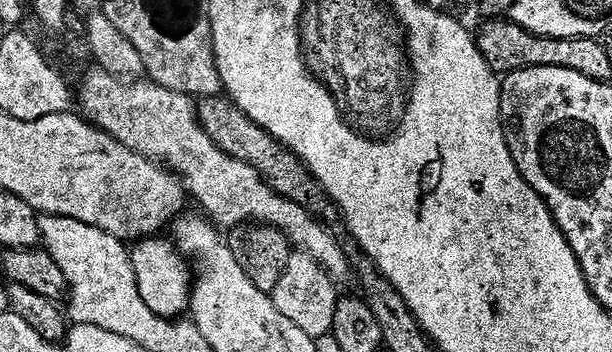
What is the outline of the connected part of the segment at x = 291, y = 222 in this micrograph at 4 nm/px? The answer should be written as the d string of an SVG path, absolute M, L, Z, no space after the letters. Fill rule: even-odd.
M93 66L80 79L80 95L78 91L79 110L83 118L89 123L105 131L110 137L117 139L126 149L130 149L139 155L145 155L155 163L168 168L181 183L189 196L192 195L200 202L199 210L217 228L231 229L244 224L263 225L276 227L283 233L297 252L304 252L317 262L324 269L325 274L333 280L349 278L350 257L344 253L339 241L320 224L321 220L311 214L302 205L282 197L274 188L266 182L263 175L258 174L253 167L238 161L227 155L202 129L200 119L196 115L196 103L193 96L174 93L174 89L166 89L162 85L151 81L129 81L127 78L111 75L109 71L103 71L101 67Z

